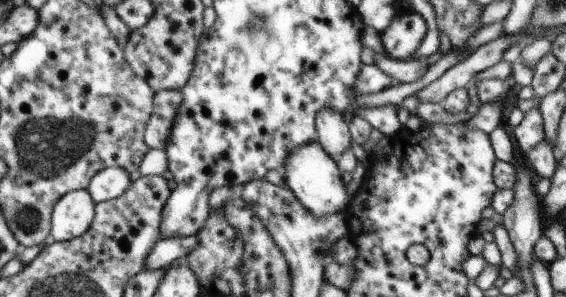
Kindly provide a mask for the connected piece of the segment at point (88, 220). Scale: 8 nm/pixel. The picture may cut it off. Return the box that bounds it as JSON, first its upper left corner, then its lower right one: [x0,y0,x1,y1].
[52,189,96,242]

